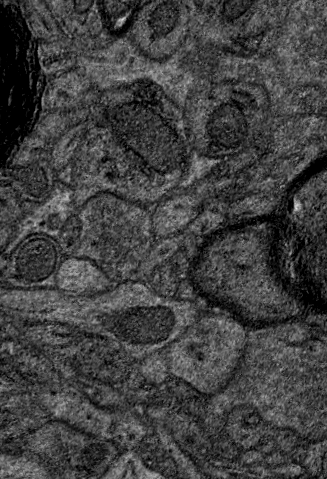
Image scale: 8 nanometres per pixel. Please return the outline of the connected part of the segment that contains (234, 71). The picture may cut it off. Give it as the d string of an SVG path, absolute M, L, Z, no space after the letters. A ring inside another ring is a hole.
M190 35L186 36L181 46L171 56L163 60L146 56L129 37L111 39L104 46L81 52L77 56L74 69L87 77L92 87L100 92L138 81L152 82L182 110L194 93L224 82L246 82L262 86L268 95L270 106L277 104L288 93L277 61L272 54L246 57L226 49L202 44Z

